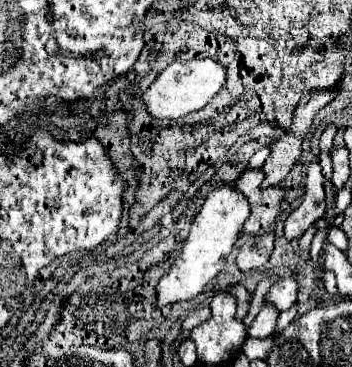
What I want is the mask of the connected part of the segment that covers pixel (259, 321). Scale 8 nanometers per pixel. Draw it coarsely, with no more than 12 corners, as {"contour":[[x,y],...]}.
{"contour":[[264,303],[248,327],[250,337],[270,337],[278,315],[274,303]]}

